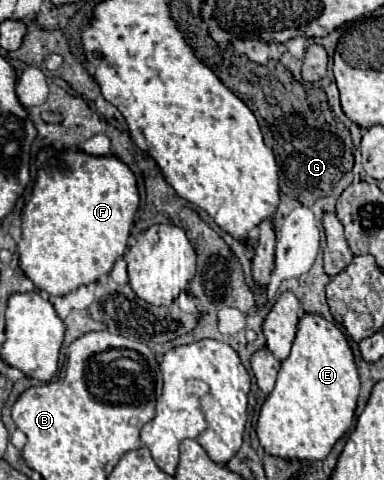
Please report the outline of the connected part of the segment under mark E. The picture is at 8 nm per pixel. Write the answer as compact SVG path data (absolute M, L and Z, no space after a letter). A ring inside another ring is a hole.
M306 313L298 321L296 339L292 343L288 359L282 361L282 367L278 371L276 387L266 397L260 417L258 417L258 439L266 453L284 457L284 459L324 459L334 443L348 431L348 427L354 421L354 409L356 399L360 393L360 381L358 371L354 363L352 349L346 341L346 335L330 321L320 317L318 313Z

